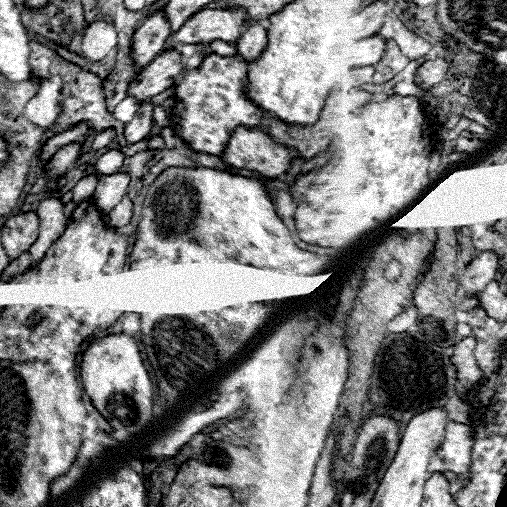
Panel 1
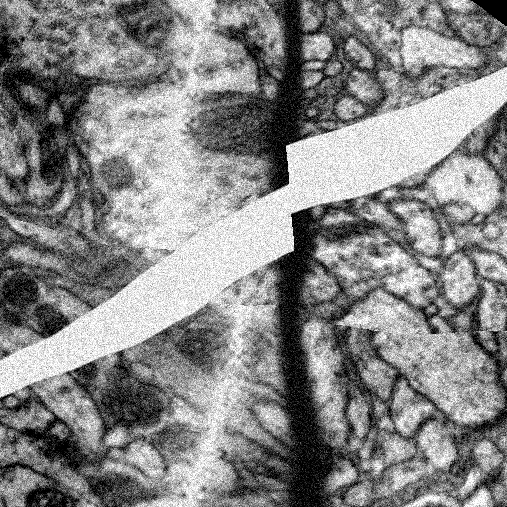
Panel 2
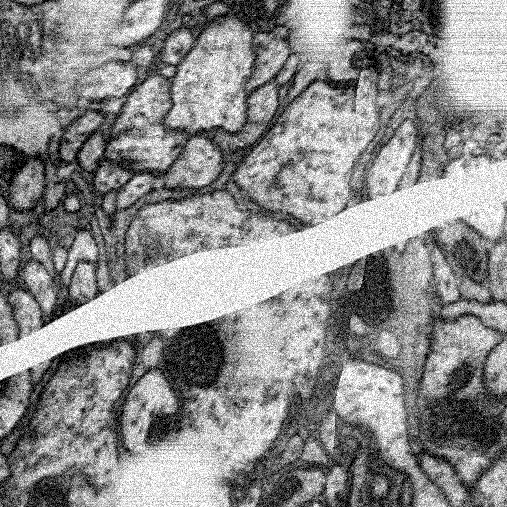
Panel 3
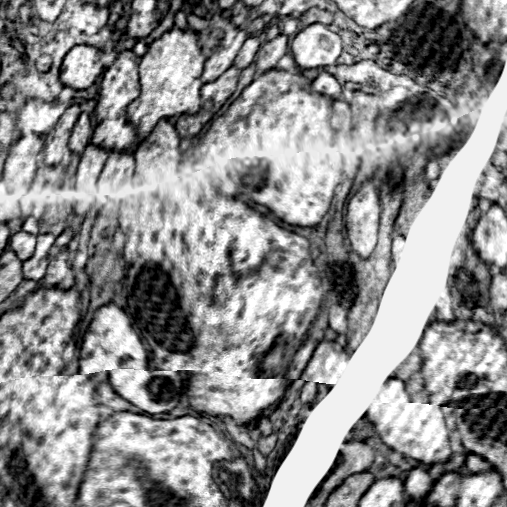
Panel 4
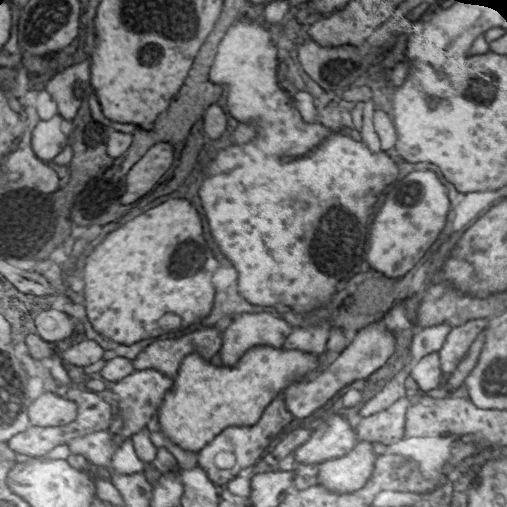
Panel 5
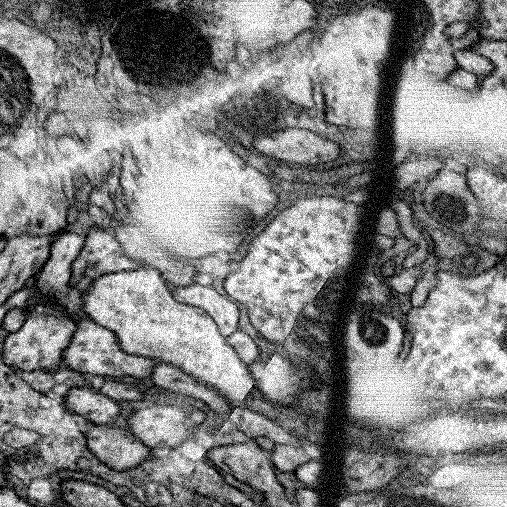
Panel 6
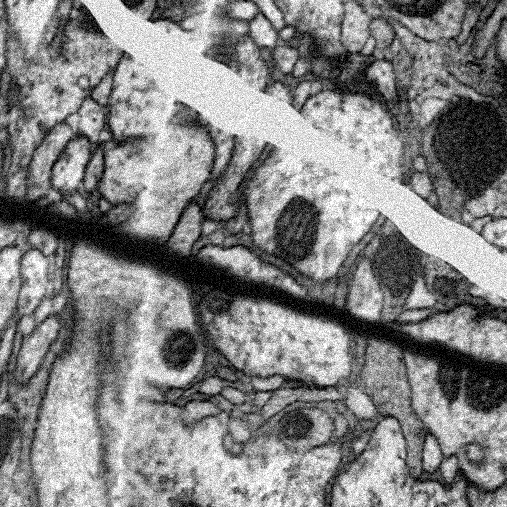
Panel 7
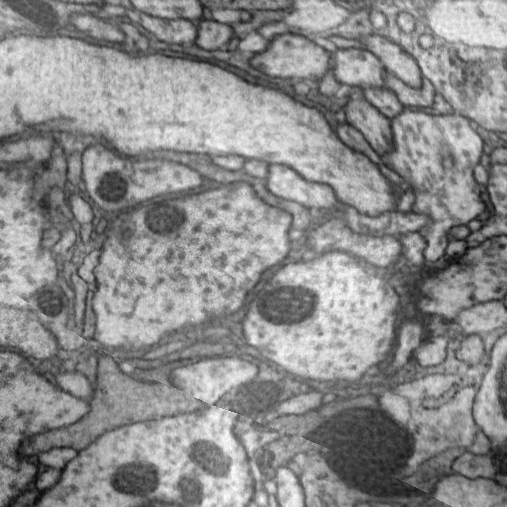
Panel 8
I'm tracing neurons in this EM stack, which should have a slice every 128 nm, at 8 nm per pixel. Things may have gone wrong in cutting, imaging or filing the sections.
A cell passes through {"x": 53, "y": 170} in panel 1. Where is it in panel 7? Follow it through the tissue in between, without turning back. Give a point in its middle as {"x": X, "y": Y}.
{"x": 39, "y": 174}

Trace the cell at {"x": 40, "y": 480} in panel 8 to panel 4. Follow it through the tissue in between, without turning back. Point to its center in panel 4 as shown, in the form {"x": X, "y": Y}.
{"x": 478, "y": 494}

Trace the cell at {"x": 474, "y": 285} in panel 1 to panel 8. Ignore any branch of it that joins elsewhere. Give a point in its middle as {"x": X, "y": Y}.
{"x": 288, "y": 491}

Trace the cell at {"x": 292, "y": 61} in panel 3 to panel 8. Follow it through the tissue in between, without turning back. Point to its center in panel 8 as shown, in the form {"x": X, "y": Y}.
{"x": 433, "y": 159}

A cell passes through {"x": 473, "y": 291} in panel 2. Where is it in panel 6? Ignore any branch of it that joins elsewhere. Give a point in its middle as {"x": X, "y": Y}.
{"x": 101, "y": 410}

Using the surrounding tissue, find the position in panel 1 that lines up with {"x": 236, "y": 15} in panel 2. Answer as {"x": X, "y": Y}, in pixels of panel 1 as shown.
{"x": 64, "y": 366}

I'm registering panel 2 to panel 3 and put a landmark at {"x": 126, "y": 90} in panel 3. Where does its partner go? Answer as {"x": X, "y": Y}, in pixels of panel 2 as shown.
{"x": 438, "y": 278}

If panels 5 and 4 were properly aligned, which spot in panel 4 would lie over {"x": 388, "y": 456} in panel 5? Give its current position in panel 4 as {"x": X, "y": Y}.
{"x": 4, "y": 173}

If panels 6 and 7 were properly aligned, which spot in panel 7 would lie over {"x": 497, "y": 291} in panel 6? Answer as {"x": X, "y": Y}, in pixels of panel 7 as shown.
{"x": 216, "y": 484}

